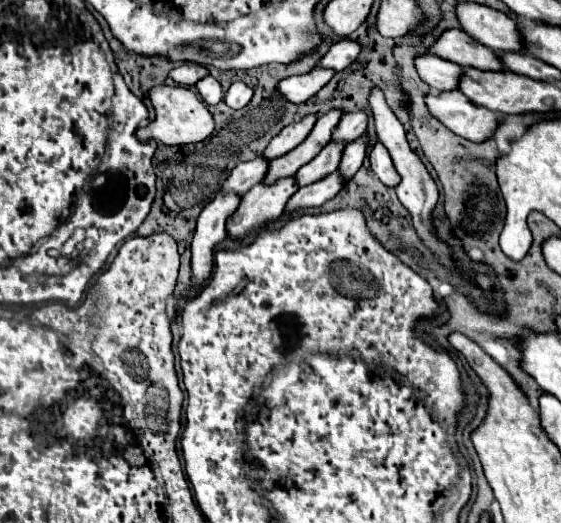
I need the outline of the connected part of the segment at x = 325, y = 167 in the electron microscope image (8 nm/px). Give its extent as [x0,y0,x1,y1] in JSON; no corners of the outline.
[297,142,343,186]

